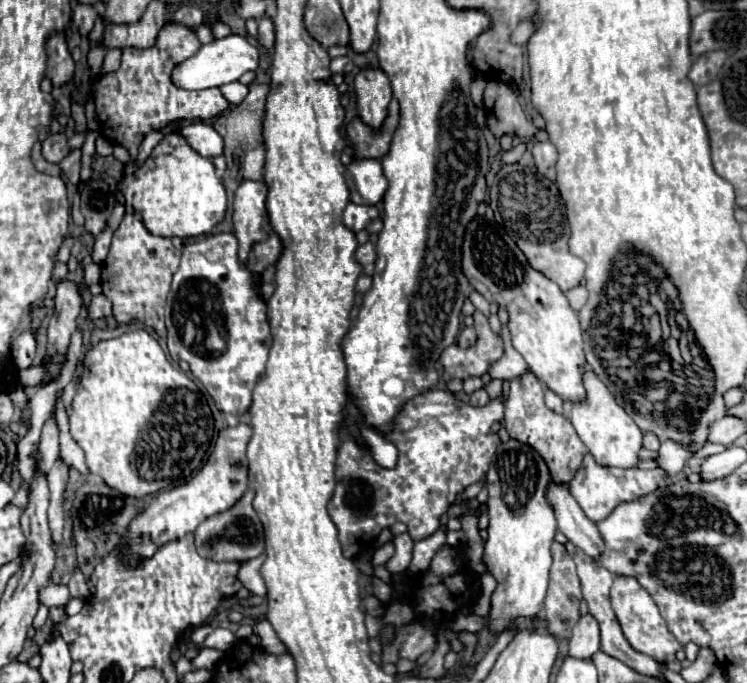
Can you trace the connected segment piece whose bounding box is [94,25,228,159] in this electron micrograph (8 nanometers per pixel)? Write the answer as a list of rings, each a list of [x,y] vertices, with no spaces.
[[[166,25],[150,49],[122,49],[122,65],[116,73],[100,77],[94,93],[96,113],[102,123],[102,135],[110,143],[124,145],[132,159],[138,155],[138,145],[150,131],[164,129],[174,121],[190,119],[210,119],[228,109],[228,101],[222,97],[220,89],[204,91],[184,91],[170,81],[170,71],[176,63],[188,59],[200,49],[200,41],[194,31],[182,25]]]

